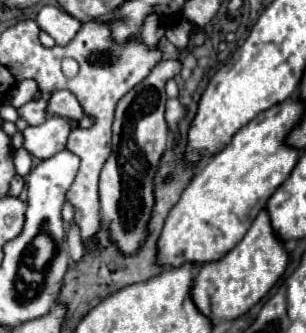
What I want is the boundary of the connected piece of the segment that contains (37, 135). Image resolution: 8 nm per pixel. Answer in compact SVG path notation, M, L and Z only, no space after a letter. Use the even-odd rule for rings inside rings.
M52 115L42 125L24 129L24 147L38 159L48 159L66 147L70 129L68 119Z

